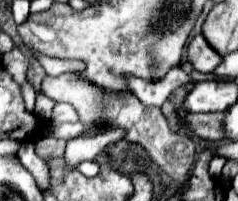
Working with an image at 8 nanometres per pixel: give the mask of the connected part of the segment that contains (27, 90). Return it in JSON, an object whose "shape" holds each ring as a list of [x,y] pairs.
{"shape":[[[24,80],[24,84],[22,84],[22,96],[24,96],[26,108],[28,108],[28,110],[34,110],[34,100],[36,100],[36,90],[34,90],[34,86],[30,84],[30,80]]]}

